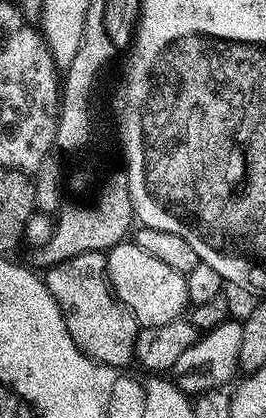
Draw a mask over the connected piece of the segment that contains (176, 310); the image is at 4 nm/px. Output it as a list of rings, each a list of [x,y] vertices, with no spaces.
[[[131,241],[117,243],[107,251],[107,270],[114,295],[141,327],[167,325],[167,321],[182,318],[190,306],[185,276],[151,257],[151,253],[143,253],[143,249]]]

